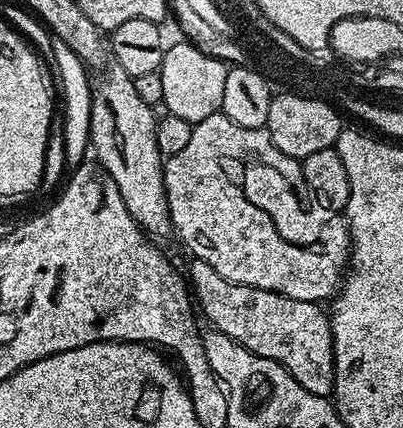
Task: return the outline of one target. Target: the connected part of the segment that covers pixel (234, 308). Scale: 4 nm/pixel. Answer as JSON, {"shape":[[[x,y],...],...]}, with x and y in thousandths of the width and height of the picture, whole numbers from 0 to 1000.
{"shape":[[[543,645],[521,654],[531,657],[511,666],[501,722],[529,766],[596,801],[596,811],[702,853],[754,914],[797,928],[826,921],[824,769],[811,724],[792,706],[715,699],[715,689],[655,680],[645,671],[605,671]]]}

